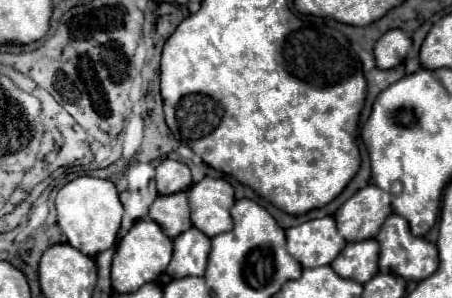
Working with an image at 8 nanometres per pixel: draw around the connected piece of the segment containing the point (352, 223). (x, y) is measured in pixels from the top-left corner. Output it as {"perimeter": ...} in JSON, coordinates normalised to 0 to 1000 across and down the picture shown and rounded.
{"perimeter":[[[814,617],[765,671],[739,718],[748,779],[765,812],[832,799],[850,738],[867,718],[863,651],[832,617]]]}

